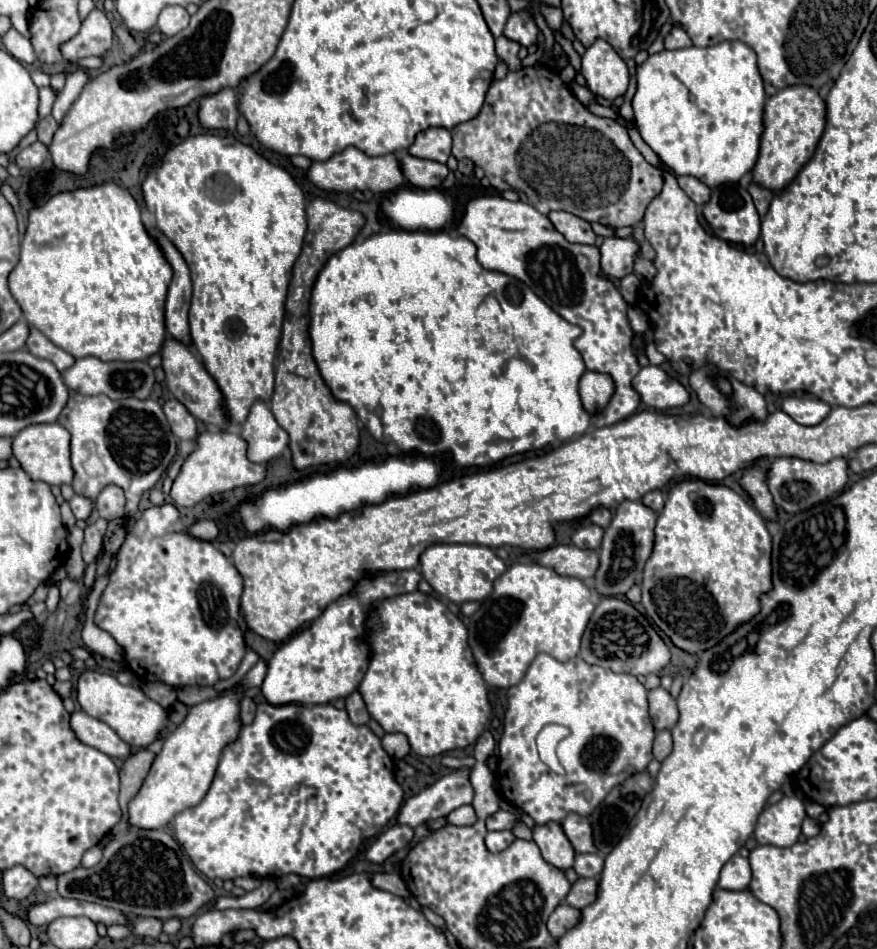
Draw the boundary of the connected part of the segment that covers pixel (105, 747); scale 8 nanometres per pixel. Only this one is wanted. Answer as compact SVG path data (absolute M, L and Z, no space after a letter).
M74 710L70 714L70 728L76 734L76 738L86 746L92 746L112 758L130 756L130 746L124 744L124 740L120 740L120 736L108 724L88 716L82 710Z

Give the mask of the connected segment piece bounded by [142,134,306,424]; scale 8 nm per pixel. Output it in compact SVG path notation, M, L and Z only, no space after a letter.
M214 134L190 136L176 148L170 148L164 160L148 172L142 192L158 230L178 248L190 268L194 284L190 300L192 344L222 392L228 420L242 424L254 402L268 402L272 398L274 358L284 322L288 282L306 234L304 194L284 168L270 164L256 150L232 136L222 138Z

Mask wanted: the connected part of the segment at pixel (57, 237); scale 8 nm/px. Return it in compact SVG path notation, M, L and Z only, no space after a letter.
M100 184L92 188L78 188L70 192L60 192L54 194L44 206L36 206L28 212L28 226L26 234L20 244L20 260L14 266L14 270L8 276L8 286L10 292L14 294L16 302L20 304L24 318L28 320L30 326L38 328L50 342L54 342L58 348L66 350L74 358L80 356L96 356L100 360L148 360L152 354L160 352L162 342L166 338L166 326L164 326L164 302L166 302L166 292L172 280L172 268L166 262L160 246L156 240L152 240L140 220L140 210L136 200L130 196L128 190L116 186L116 184Z

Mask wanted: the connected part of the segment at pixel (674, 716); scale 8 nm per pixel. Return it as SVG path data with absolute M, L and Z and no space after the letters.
M654 688L648 692L648 704L650 704L650 718L654 722L656 730L670 730L678 720L678 708L676 700L670 696L664 688Z

